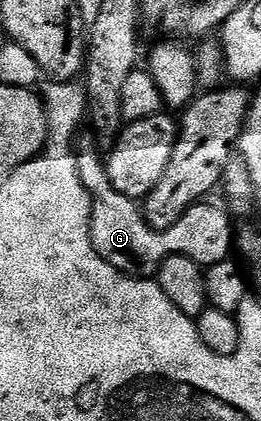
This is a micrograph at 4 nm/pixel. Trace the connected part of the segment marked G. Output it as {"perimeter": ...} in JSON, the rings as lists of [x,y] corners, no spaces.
{"perimeter":[[[79,138],[76,147],[78,150],[76,169],[80,173],[80,181],[84,185],[84,189],[88,189],[92,196],[90,246],[96,249],[96,253],[100,253],[100,257],[104,261],[108,261],[108,265],[112,265],[120,273],[134,276],[135,279],[148,279],[157,276],[162,267],[162,262],[169,255],[183,255],[202,264],[203,268],[210,267],[213,263],[227,262],[229,255],[226,254],[229,251],[231,254],[232,244],[236,239],[236,231],[235,228],[230,228],[231,216],[225,210],[222,212],[220,208],[213,207],[210,201],[196,203],[184,213],[184,217],[180,217],[180,221],[176,221],[176,225],[172,225],[166,231],[156,231],[146,224],[146,216],[142,214],[141,206],[135,200],[124,197],[124,193],[116,193],[116,189],[112,189],[112,185],[108,181],[105,158],[101,154],[98,156],[90,148],[89,141]]]}

